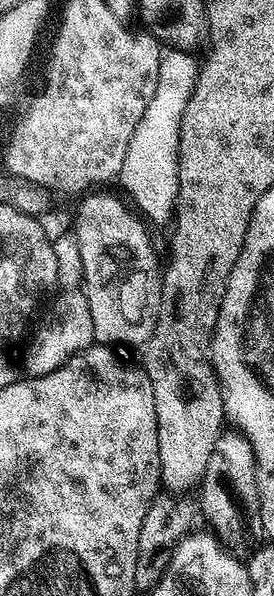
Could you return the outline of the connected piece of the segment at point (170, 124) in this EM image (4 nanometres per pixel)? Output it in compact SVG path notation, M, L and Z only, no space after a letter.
M166 48L160 54L157 89L153 93L155 137L137 135L130 141L129 151L126 153L119 176L119 183L122 183L132 197L130 200L133 203L135 201L138 207L136 210L155 227L170 226L174 220L176 195L179 190L181 118L199 77L199 63L194 57L195 55L190 52L173 48Z

